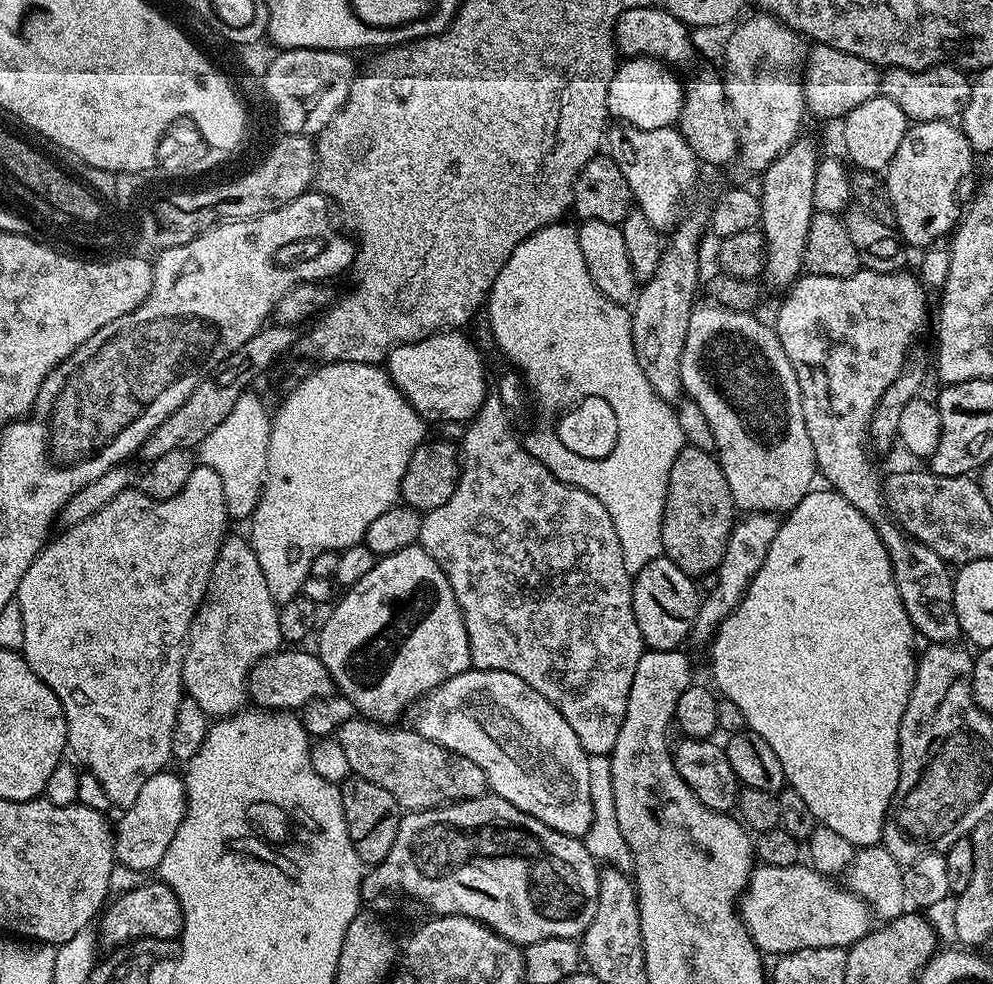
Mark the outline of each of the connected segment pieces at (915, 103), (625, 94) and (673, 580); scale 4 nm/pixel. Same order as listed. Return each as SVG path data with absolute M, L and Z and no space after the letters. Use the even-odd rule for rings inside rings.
M940 64L936 68L927 68L921 72L905 68L885 68L880 78L880 95L890 98L906 114L909 122L921 124L935 120L955 121L964 111L966 102L970 102L973 81L968 80L969 73L954 64Z
M647 56L628 58L617 67L610 82L608 114L613 121L638 130L658 130L673 127L680 119L684 105L685 85L669 65Z
M665 555L652 560L642 568L632 582L634 618L645 645L657 652L671 652L692 635L692 627L700 613L701 593L696 593L697 581L687 576Z

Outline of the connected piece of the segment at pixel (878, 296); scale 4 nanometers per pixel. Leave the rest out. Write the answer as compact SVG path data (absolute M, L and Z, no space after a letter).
M861 270L850 274L846 278L830 278L829 276L814 276L804 274L797 279L796 283L787 289L784 301L780 304L780 309L776 312L776 320L774 319L774 327L776 336L782 342L782 350L786 350L786 358L790 358L790 366L794 366L794 374L798 378L798 390L802 394L802 418L806 422L806 434L810 434L810 442L814 446L814 454L816 455L816 467L819 475L829 480L831 487L839 492L841 496L846 498L846 502L850 502L858 511L863 514L866 519L876 527L876 533L882 538L882 542L888 551L888 557L892 563L892 577L898 586L898 594L900 601L906 606L906 614L910 618L913 629L917 633L920 632L925 636L925 641L934 644L951 644L961 639L962 633L958 626L958 618L954 610L954 590L952 589L953 573L950 571L949 565L938 554L934 554L934 550L930 550L930 546L926 546L922 542L918 542L913 536L908 535L895 520L892 519L888 504L884 501L884 486L882 483L882 475L876 469L876 464L872 461L872 456L868 453L870 449L870 429L872 426L872 416L876 412L876 404L882 398L882 394L886 394L886 386L890 386L890 382L894 382L894 378L898 378L898 374L904 365L908 362L908 357L913 351L912 343L919 338L924 332L924 327L928 324L928 296L923 284L915 275L911 276L911 271L891 272L890 274L882 274L881 272L869 272Z

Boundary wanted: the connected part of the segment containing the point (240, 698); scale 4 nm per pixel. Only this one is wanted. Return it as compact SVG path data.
M235 534L225 539L212 567L208 593L192 619L182 662L187 699L198 702L210 718L227 718L241 711L249 699L248 675L263 656L281 651L280 609L266 586L251 543Z

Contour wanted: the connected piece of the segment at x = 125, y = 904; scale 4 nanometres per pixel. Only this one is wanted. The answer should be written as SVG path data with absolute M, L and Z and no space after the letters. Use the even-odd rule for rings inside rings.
M144 882L137 883L135 888L129 892L121 891L116 901L111 901L110 907L103 913L102 921L104 925L101 926L98 936L101 941L104 940L108 946L123 946L131 944L133 940L166 940L169 942L175 941L180 933L184 930L184 915L180 909L178 898L174 894L174 890L170 890L164 884L153 882L153 884L144 884Z

